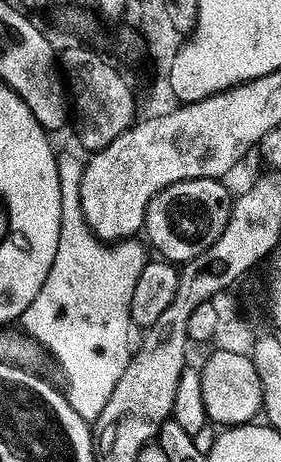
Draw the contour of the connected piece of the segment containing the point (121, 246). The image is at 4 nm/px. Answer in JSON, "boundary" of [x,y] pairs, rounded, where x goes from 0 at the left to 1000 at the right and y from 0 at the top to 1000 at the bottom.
{"boundary":[[[253,331],[210,340],[217,526],[146,639],[78,682],[75,712],[196,771],[238,814],[231,855],[249,877],[313,916],[338,916],[402,859],[416,829],[431,829],[431,812],[452,807],[473,771],[459,747],[473,723],[466,658],[488,604],[523,578],[530,539],[495,517],[370,526],[324,502],[281,420],[299,364],[299,351]]]}

